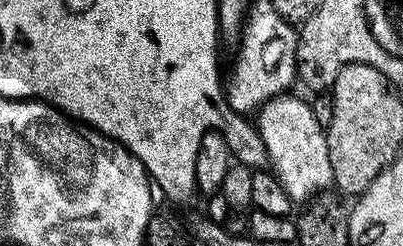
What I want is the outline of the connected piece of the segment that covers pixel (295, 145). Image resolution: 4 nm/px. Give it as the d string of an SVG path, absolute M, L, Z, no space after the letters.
M291 95L276 96L264 104L257 113L257 127L271 159L270 167L285 186L285 194L292 202L307 202L332 187L333 166L329 166L326 131L317 122L310 103Z

